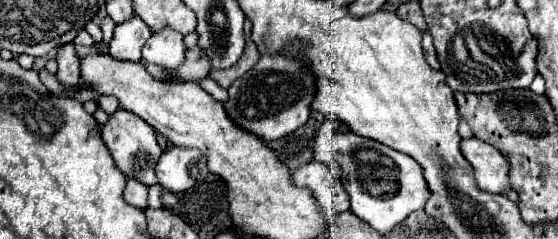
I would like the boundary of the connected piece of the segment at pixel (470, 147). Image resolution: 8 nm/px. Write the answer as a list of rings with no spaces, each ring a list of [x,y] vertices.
[[[470,138],[462,140],[462,154],[474,166],[476,182],[482,192],[506,194],[506,188],[510,186],[512,166],[500,150],[496,150],[488,142]]]

